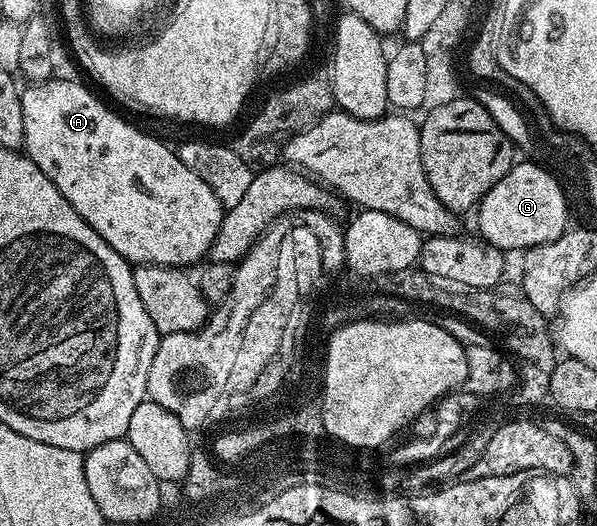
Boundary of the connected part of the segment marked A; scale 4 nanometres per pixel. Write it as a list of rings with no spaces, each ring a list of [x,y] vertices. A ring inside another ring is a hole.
[[[54,79],[48,81],[39,81],[30,84],[29,89],[22,88],[21,94],[21,110],[23,111],[23,135],[25,143],[24,152],[39,167],[39,171],[43,171],[43,175],[47,175],[47,179],[51,179],[51,183],[55,183],[55,187],[59,187],[59,191],[67,199],[67,203],[71,203],[71,207],[75,207],[75,211],[92,229],[109,244],[118,255],[125,258],[126,261],[134,266],[138,265],[172,265],[174,267],[190,267],[197,260],[204,258],[212,247],[216,233],[220,229],[221,218],[223,216],[223,206],[221,200],[215,195],[215,191],[211,191],[211,187],[207,187],[207,183],[203,183],[203,179],[199,179],[199,175],[195,175],[195,171],[191,171],[191,167],[187,167],[177,158],[176,152],[172,148],[168,149],[161,141],[156,141],[153,137],[148,137],[141,129],[136,129],[129,121],[124,121],[117,113],[112,113],[87,86],[83,85],[80,80],[75,82],[61,82]]]

